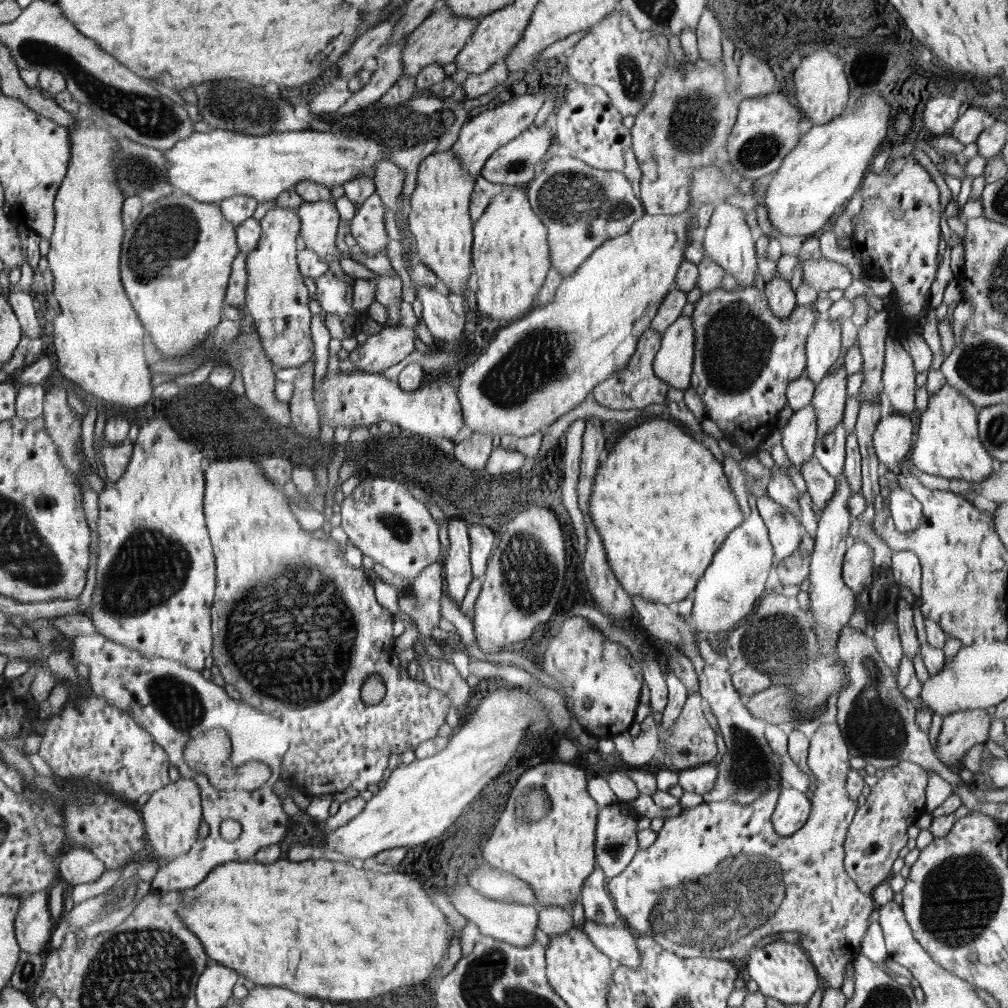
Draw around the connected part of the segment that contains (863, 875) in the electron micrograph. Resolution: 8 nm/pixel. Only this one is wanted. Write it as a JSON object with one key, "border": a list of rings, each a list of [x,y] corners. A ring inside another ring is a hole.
{"border":[[[910,761],[881,771],[866,803],[856,810],[844,841],[844,868],[864,894],[871,895],[873,889],[893,875],[892,864],[909,840],[906,831],[925,813],[928,771]]]}

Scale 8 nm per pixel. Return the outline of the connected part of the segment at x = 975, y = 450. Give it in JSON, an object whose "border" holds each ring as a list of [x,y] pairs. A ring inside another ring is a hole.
{"border":[[[942,386],[929,395],[926,410],[920,416],[918,438],[912,448],[911,459],[922,472],[942,478],[963,478],[968,482],[982,482],[992,472],[992,456],[979,440],[978,408],[960,390]]]}

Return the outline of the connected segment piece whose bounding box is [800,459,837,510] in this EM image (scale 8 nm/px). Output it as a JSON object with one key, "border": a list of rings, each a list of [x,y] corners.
{"border":[[[815,459],[801,464],[801,475],[805,480],[813,504],[822,510],[827,500],[837,489],[837,478],[830,473]]]}

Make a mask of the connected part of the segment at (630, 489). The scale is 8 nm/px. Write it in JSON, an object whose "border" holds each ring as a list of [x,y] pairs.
{"border":[[[674,420],[643,423],[622,433],[611,446],[607,460],[595,476],[589,513],[603,540],[612,572],[628,596],[669,605],[695,592],[719,548],[744,520],[722,467],[710,450],[676,426]]]}

